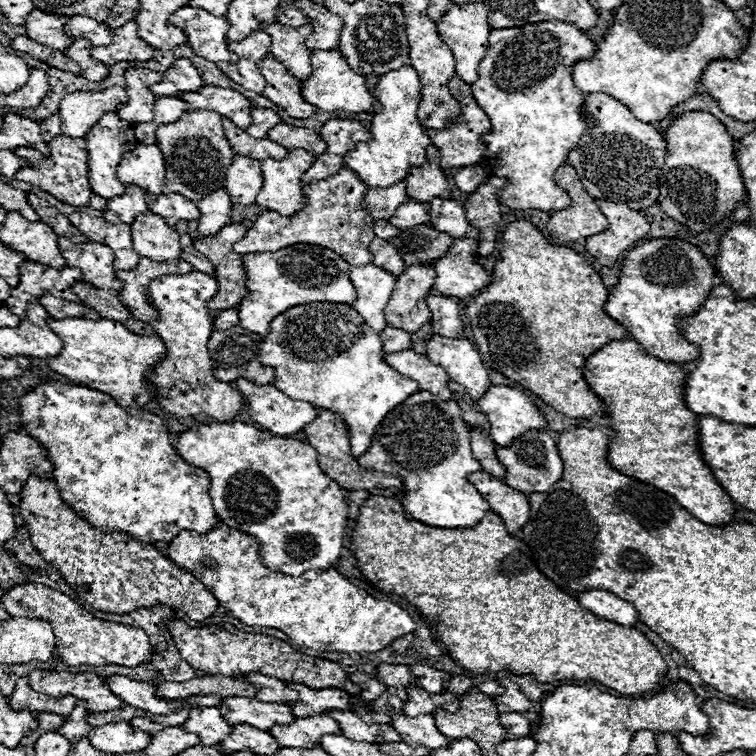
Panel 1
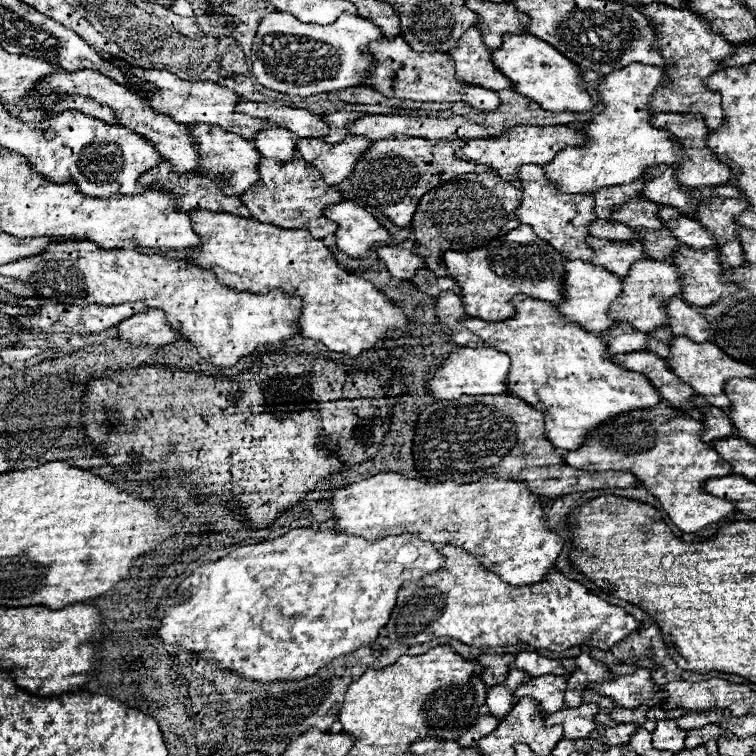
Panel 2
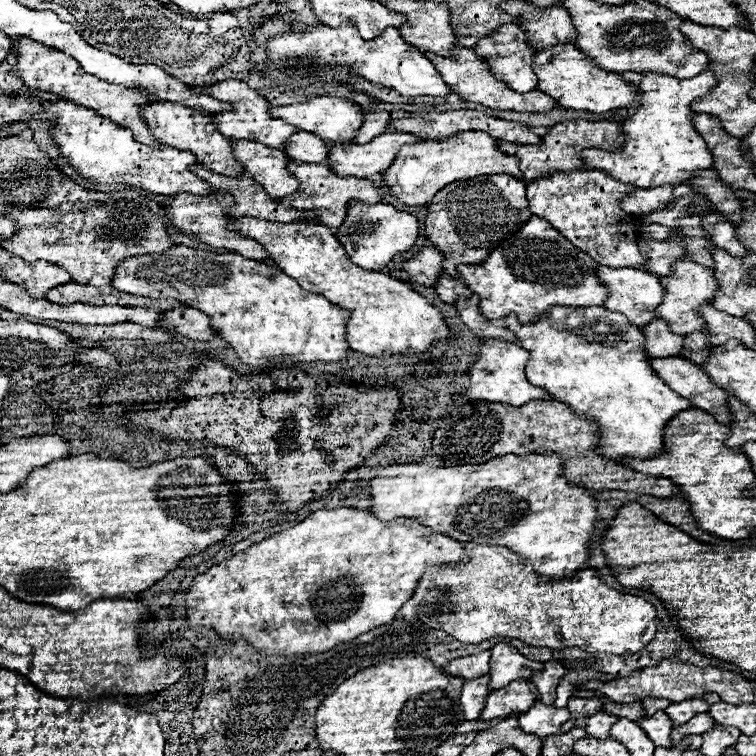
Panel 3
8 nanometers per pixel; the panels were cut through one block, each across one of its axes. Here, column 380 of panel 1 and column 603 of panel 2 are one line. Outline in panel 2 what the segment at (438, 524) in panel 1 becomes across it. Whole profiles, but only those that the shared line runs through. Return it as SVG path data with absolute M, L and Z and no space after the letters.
M662 400L652 408L636 408L602 422L600 428L588 434L578 450L566 452L562 458L568 466L580 470L632 472L638 486L658 498L664 512L682 532L700 532L734 512L728 500L700 492L708 478L732 474L730 464L722 460L710 444L700 440L702 430L702 422L692 420Z

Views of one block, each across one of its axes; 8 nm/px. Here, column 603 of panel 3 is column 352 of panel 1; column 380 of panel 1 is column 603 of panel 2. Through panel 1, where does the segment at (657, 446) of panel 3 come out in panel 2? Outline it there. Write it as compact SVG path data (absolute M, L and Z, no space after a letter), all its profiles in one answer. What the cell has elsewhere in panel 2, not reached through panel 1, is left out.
M514 296L512 304L516 314L502 322L462 318L460 324L479 336L488 348L506 352L512 358L506 378L508 394L520 398L538 412L544 412L544 434L554 448L578 448L590 428L600 426L610 416L634 408L656 406L662 400L642 374L616 368L602 344L604 340L566 322L554 304L528 296Z

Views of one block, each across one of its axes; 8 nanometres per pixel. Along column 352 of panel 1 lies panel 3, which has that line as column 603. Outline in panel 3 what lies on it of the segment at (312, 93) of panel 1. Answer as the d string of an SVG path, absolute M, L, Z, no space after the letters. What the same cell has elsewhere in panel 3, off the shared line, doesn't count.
M554 44L544 50L536 50L532 68L538 76L538 90L552 96L562 108L588 110L588 112L608 112L628 106L636 98L636 88L624 82L614 72L600 70L592 60L588 60L574 44Z

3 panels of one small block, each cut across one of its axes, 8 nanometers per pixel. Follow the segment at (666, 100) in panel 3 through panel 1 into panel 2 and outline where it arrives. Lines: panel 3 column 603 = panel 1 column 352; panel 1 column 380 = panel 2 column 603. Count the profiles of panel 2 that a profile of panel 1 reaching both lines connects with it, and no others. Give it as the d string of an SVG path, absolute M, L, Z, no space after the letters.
M630 64L602 76L596 84L596 92L604 110L580 128L588 142L580 148L564 148L564 152L558 152L552 162L542 166L546 178L564 194L590 194L598 188L626 186L638 180L648 166L674 166L684 160L680 142L670 136L670 132L658 130L648 122L652 118L652 112L646 110L648 98L664 80L660 68L642 64Z

